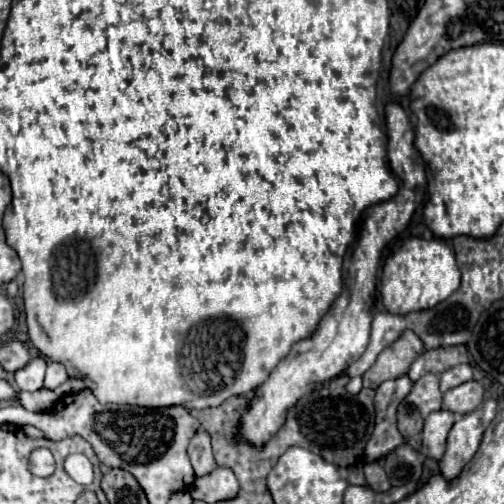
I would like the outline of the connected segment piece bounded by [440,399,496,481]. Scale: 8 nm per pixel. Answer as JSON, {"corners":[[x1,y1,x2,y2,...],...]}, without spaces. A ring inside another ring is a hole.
{"corners":[[488,399,476,411,458,417,458,421,454,423,448,435,446,453,440,459,440,473,444,479,452,481,460,477,466,463,476,455,480,447,480,439,486,427,492,423,494,415,496,415,496,401]]}

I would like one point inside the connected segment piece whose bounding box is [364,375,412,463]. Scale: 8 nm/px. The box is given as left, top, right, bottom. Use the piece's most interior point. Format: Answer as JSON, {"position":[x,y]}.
{"position":[386,437]}

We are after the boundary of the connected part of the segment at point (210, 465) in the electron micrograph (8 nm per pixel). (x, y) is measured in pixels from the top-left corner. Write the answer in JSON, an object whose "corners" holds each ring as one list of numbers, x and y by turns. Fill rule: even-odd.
{"corners":[[196,433,188,445,188,457,194,467,196,477,208,475,208,471,216,469,214,457,212,457,212,447,210,447,210,437,208,433]]}

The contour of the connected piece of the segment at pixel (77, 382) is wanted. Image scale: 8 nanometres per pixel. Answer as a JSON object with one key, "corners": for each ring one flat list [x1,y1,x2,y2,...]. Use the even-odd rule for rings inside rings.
{"corners":[[68,379,62,385,55,389,55,393,59,398,62,398,68,394,76,394,76,391,82,391,86,387,82,379]]}

